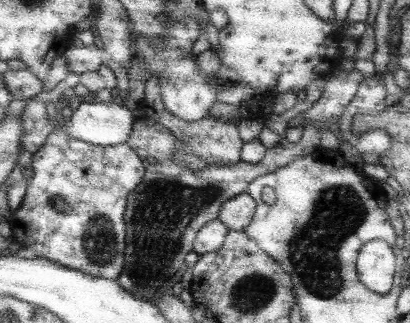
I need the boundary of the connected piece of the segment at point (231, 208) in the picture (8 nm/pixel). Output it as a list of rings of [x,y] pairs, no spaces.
[[[245,192],[223,205],[218,220],[230,230],[245,231],[252,224],[257,208],[256,200]]]

